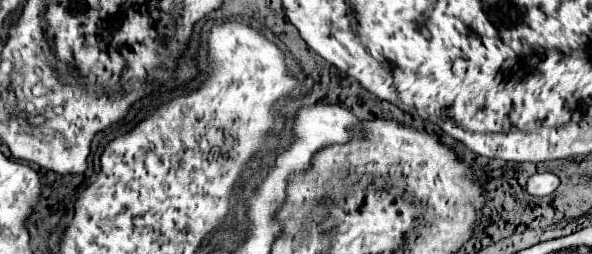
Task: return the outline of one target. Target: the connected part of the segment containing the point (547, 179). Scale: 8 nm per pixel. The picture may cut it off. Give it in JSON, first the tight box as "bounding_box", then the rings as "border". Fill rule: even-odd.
{"bounding_box":[528,173,560,197],"border":[[[536,173],[528,179],[528,193],[536,195],[536,197],[544,197],[556,191],[556,187],[560,185],[560,179],[554,173]]]}

